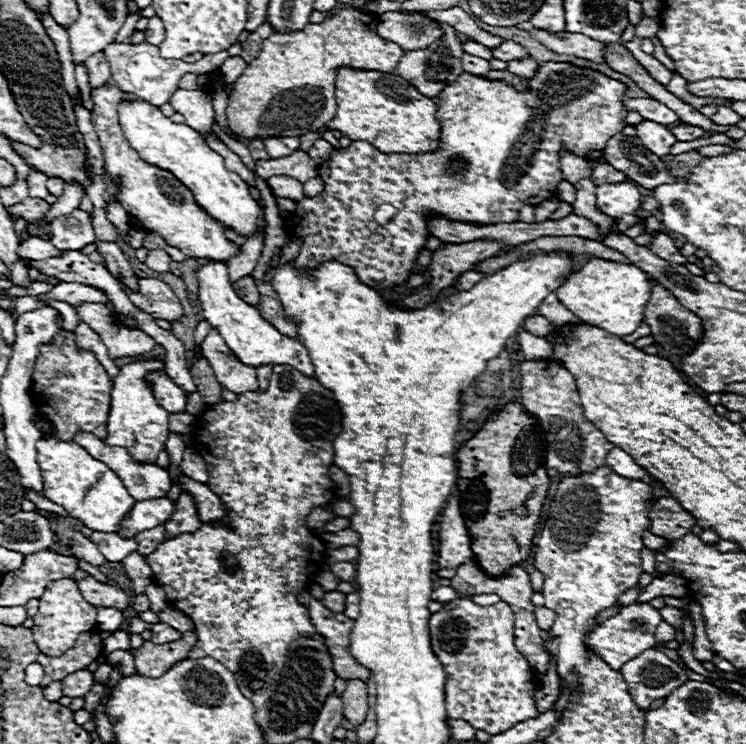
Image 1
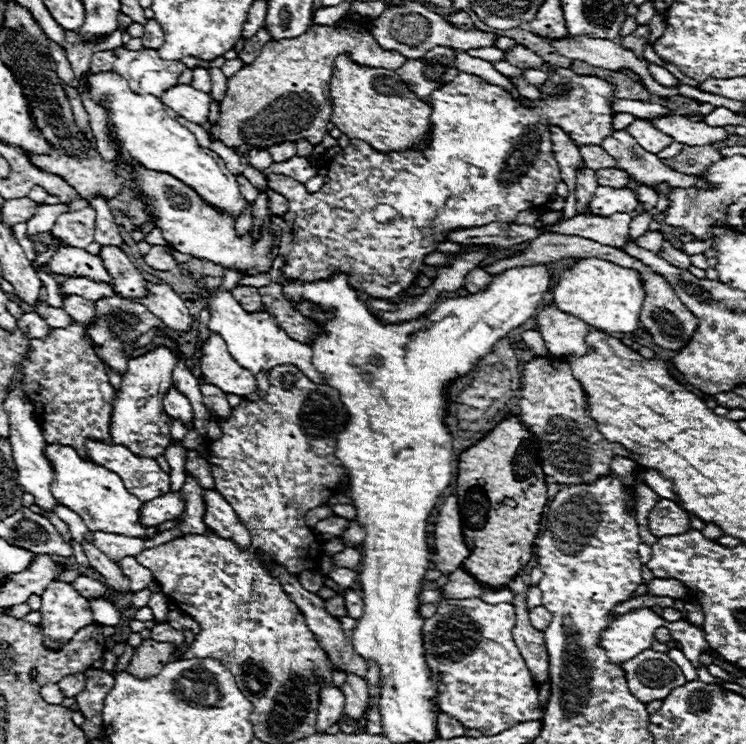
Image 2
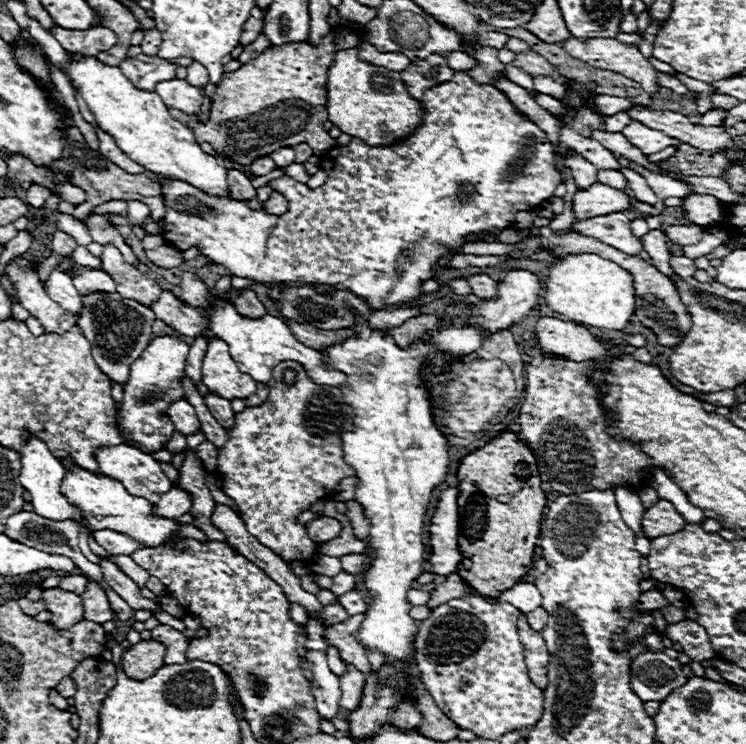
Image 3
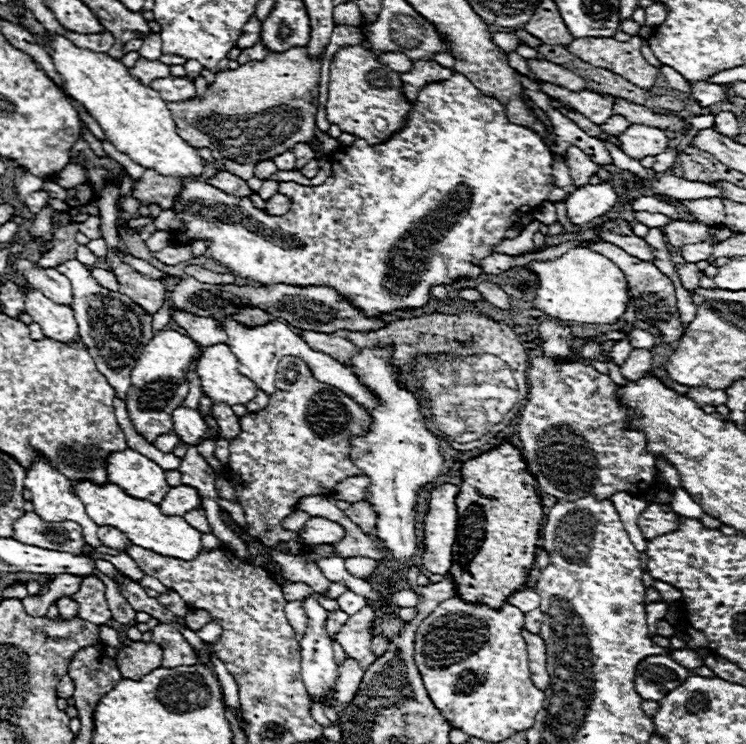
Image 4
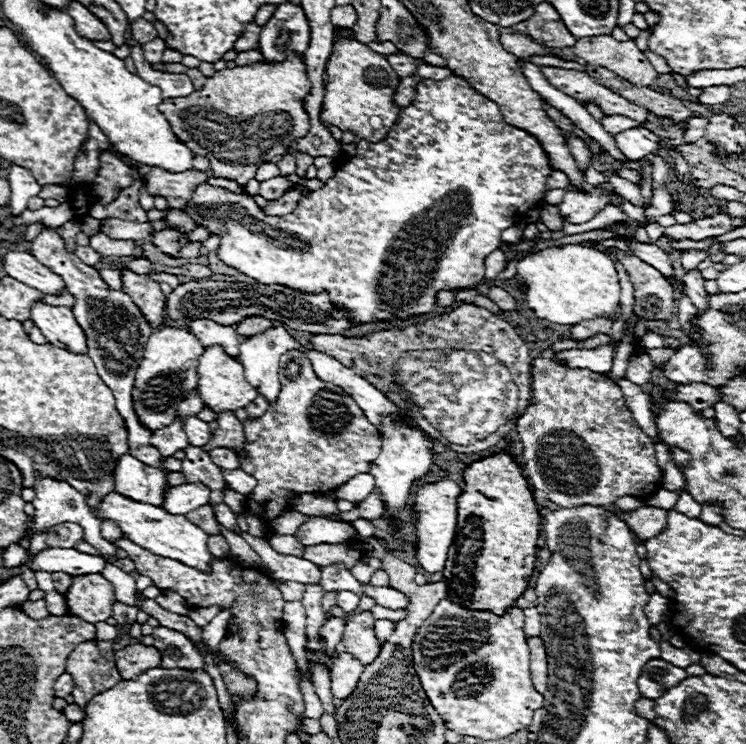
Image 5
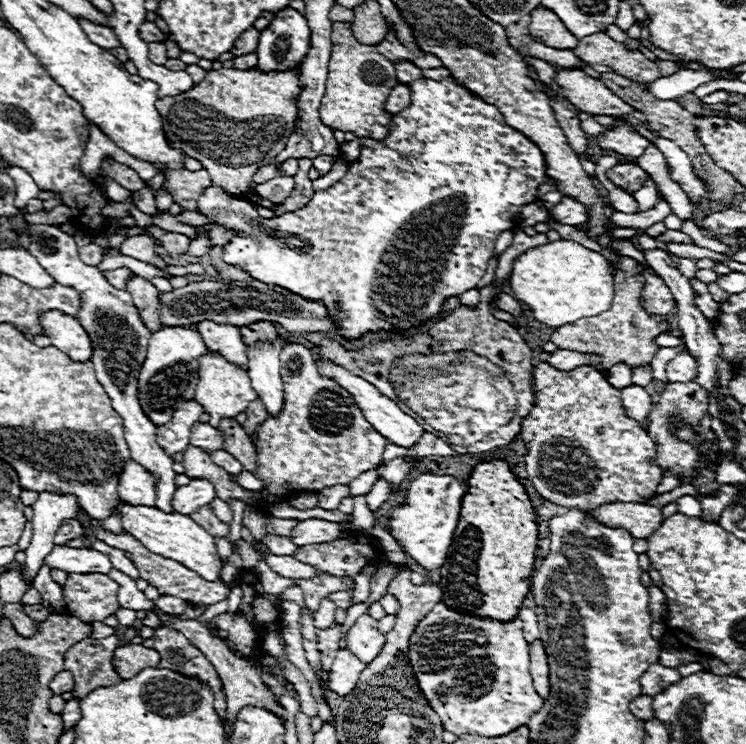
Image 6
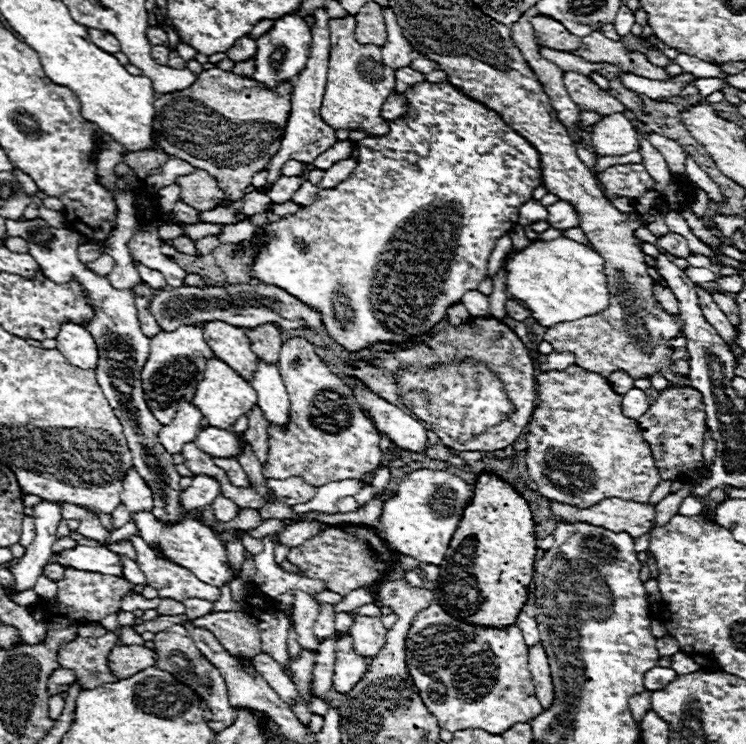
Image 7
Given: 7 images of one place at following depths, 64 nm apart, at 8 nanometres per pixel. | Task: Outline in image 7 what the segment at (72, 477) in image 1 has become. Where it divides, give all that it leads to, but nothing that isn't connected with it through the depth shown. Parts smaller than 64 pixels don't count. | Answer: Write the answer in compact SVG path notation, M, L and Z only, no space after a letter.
M146 510L144 512L132 512L130 520L136 524L142 540L148 546L160 548L160 552L166 558L170 558L172 562L178 562L186 570L194 572L194 576L198 576L198 580L202 580L206 584L216 584L218 588L222 588L232 578L232 572L228 568L228 560L226 560L226 548L222 546L220 538L214 536L214 532L208 526L200 524L198 520L186 516L178 522L164 524L164 522L156 520L156 516L152 512L146 512Z

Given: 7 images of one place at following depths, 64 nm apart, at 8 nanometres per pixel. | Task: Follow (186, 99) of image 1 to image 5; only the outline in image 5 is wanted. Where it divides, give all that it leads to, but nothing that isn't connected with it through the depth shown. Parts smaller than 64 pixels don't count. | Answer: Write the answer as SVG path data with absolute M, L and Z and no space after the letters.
M132 38L126 40L128 44L132 44L132 58L136 62L138 74L148 82L154 84L158 88L162 88L162 98L180 98L180 96L188 96L190 92L194 92L194 86L190 82L190 78L186 74L168 74L168 72L154 72L150 68L150 64L144 60L142 56L142 48L138 42L134 42Z

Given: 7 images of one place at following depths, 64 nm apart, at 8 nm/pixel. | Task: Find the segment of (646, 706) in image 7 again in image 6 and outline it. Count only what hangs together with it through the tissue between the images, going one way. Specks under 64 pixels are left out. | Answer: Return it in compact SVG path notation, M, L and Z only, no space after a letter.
M638 696L638 700L632 700L632 704L630 704L630 712L634 712L634 716L638 716L642 720L654 718L652 698L650 696Z

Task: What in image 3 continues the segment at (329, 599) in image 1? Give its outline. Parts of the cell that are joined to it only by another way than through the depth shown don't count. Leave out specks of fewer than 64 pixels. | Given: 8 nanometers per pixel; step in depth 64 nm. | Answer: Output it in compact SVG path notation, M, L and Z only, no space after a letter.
M336 600L334 604L330 604L330 606L324 606L322 616L324 616L324 620L326 620L328 624L338 624L340 620L346 620L346 618L348 618L344 606L342 606L338 600Z

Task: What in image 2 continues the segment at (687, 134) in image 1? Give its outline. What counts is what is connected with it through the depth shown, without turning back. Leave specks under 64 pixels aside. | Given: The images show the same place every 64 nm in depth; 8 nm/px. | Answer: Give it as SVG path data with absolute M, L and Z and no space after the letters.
M668 116L662 120L650 120L656 128L662 128L668 136L674 136L676 142L688 144L688 146L706 146L716 144L728 138L728 132L724 128L714 128L704 122L690 122L684 116Z

